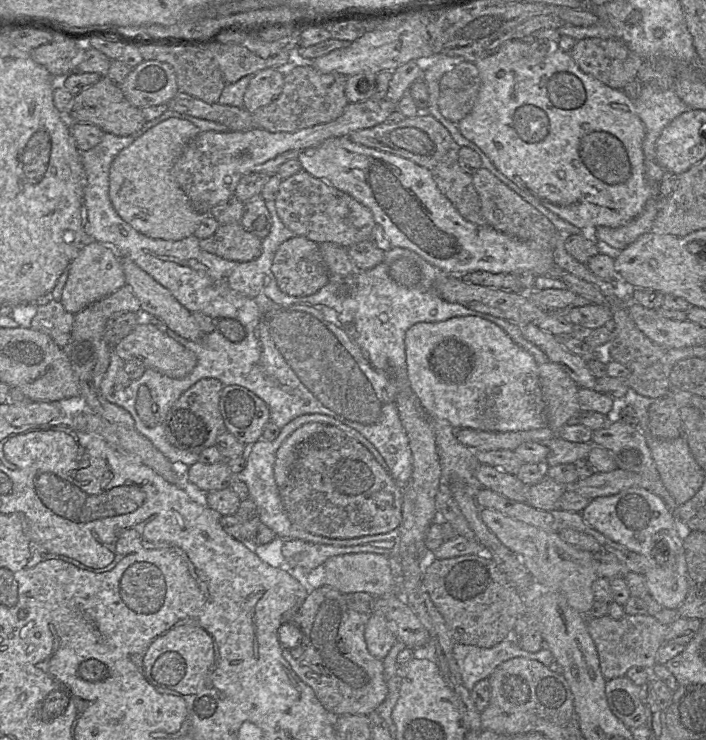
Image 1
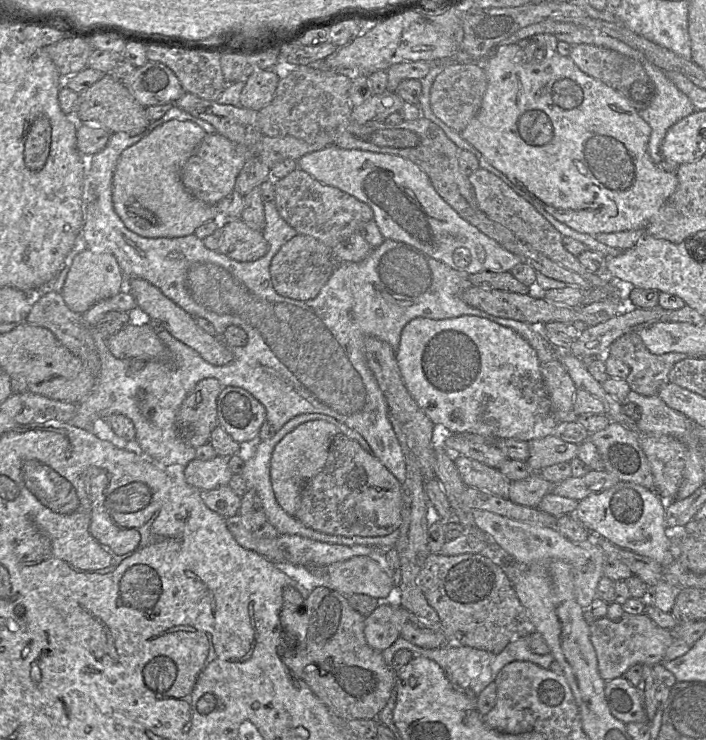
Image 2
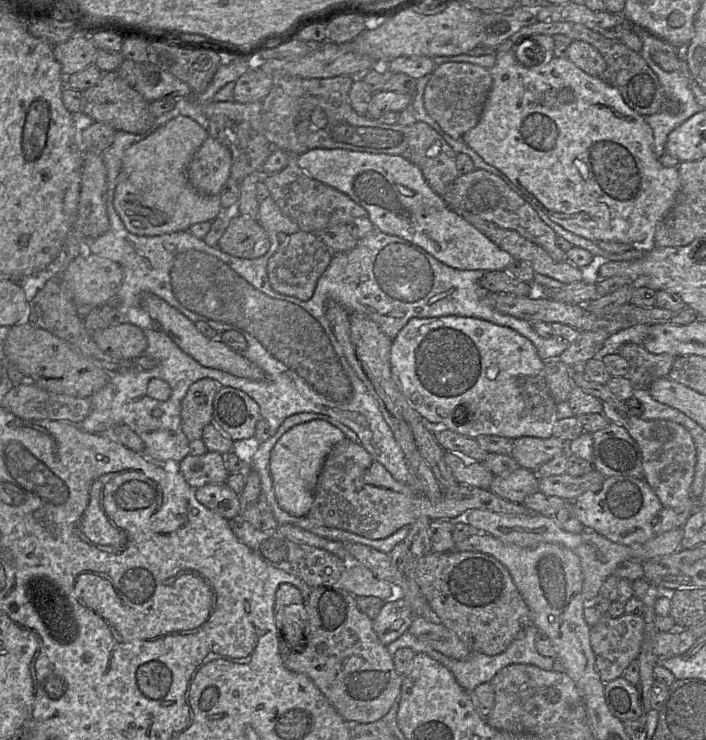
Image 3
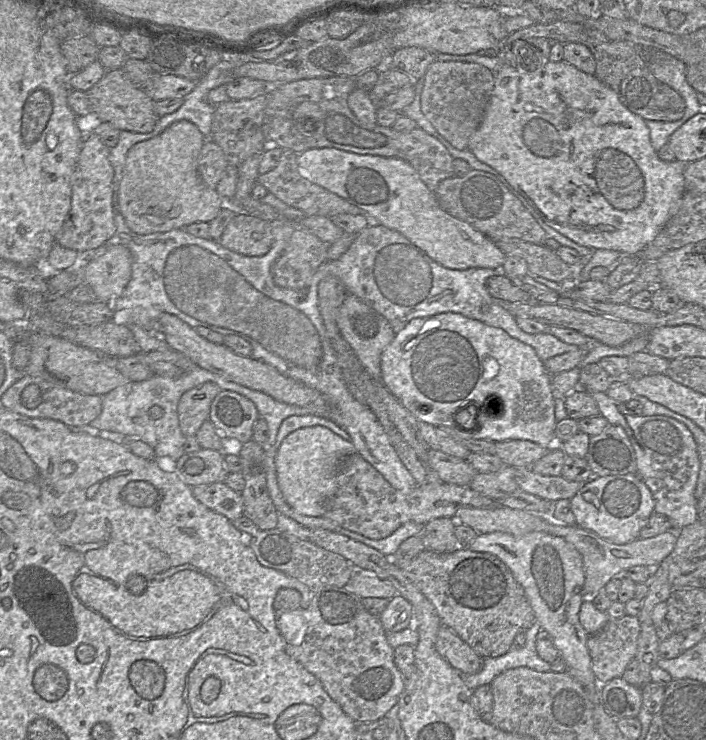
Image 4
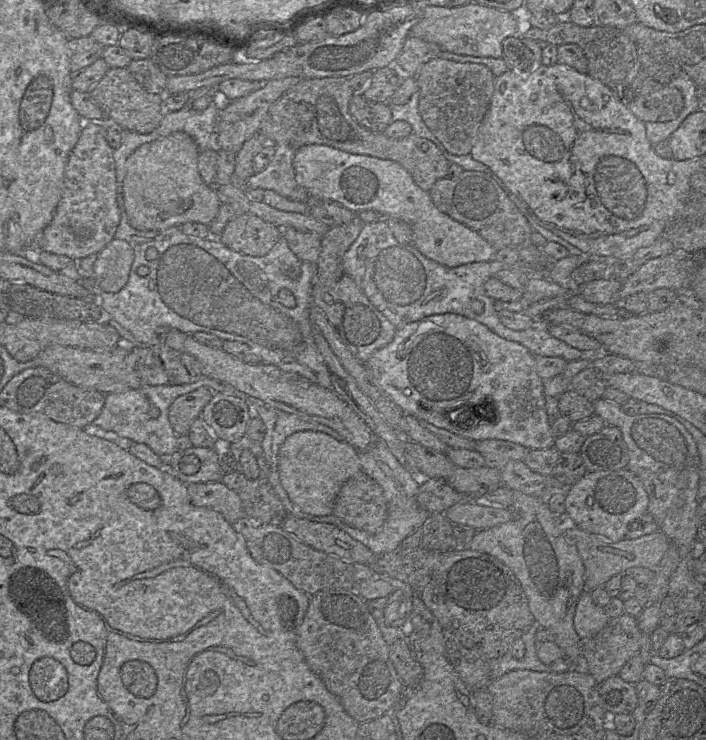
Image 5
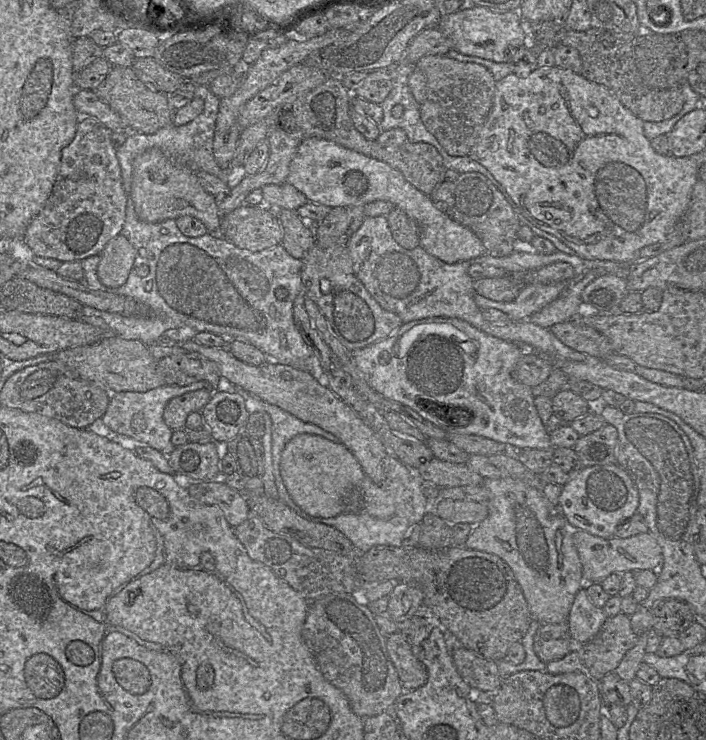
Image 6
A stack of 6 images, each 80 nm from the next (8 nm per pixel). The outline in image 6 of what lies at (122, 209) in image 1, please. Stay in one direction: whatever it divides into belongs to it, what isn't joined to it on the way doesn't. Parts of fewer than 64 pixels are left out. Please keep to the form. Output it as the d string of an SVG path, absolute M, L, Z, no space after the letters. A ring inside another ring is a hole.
M157 148L140 153L133 161L131 198L139 220L159 223L180 216L192 216L201 221L209 234L220 234L220 213L217 199L205 191L194 171L172 161Z

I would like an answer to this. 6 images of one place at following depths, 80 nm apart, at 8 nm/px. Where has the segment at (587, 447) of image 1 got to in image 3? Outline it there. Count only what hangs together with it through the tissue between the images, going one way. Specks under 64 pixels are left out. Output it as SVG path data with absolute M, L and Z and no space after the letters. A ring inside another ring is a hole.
M554 435L549 438L519 437L513 440L510 455L521 468L537 471L554 457L567 453L567 443Z

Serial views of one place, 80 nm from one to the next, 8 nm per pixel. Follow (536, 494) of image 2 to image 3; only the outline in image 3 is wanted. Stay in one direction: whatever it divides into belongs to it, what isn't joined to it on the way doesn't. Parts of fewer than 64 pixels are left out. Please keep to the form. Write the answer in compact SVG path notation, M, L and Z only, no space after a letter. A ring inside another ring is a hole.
M518 468L507 476L495 476L489 490L498 497L514 503L538 492L539 476L536 471Z

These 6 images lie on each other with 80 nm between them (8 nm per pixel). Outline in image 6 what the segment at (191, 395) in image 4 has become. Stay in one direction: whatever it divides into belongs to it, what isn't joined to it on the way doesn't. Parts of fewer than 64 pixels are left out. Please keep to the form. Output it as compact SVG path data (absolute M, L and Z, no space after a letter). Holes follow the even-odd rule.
M201 389L174 397L163 411L165 424L172 431L183 430L188 415L192 412L201 412L213 392L215 389Z

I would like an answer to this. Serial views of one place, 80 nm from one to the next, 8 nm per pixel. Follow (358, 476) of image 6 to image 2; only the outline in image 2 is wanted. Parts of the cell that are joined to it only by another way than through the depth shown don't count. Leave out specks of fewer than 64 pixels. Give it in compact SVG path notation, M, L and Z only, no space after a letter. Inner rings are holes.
M308 421L286 434L275 446L270 460L270 479L275 498L287 514L296 514L304 484L322 470L330 444L338 433L341 432L337 427L326 421Z

